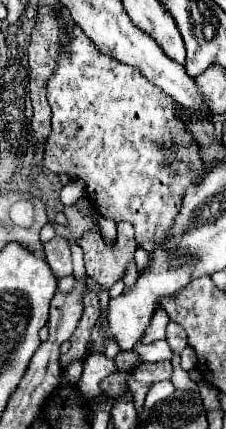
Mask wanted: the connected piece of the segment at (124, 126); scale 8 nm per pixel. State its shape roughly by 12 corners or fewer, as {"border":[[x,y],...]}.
{"border":[[79,28],[45,168],[153,256],[205,172],[177,102]]}

